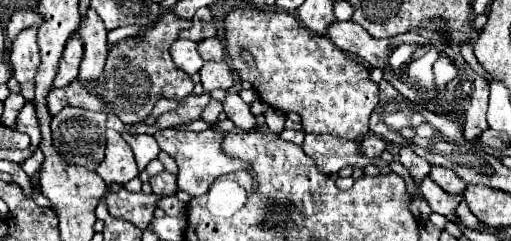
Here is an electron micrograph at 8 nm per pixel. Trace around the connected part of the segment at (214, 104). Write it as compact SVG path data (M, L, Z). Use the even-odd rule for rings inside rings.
M210 100L210 104L204 108L202 112L202 118L208 122L208 124L214 124L218 120L218 114L222 112L222 102L218 100Z

